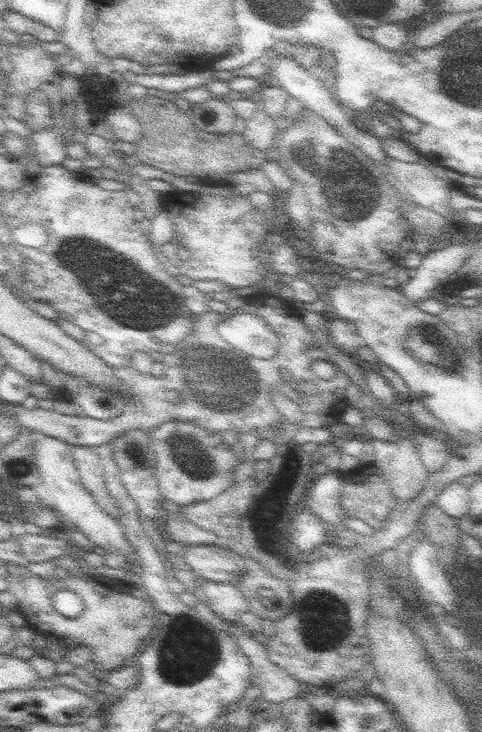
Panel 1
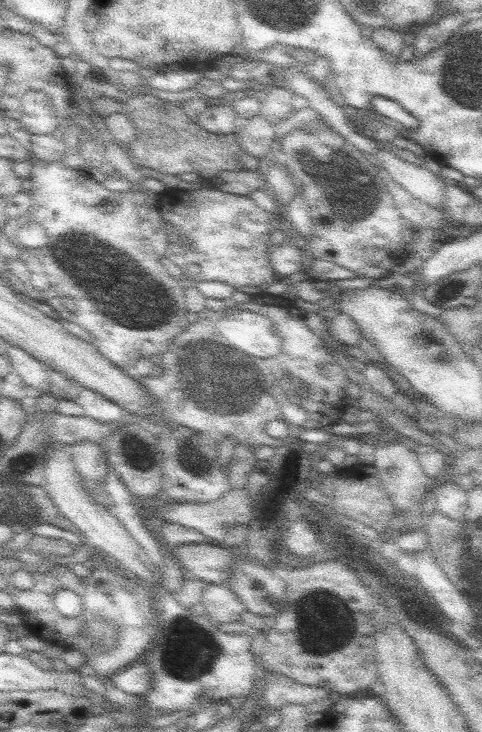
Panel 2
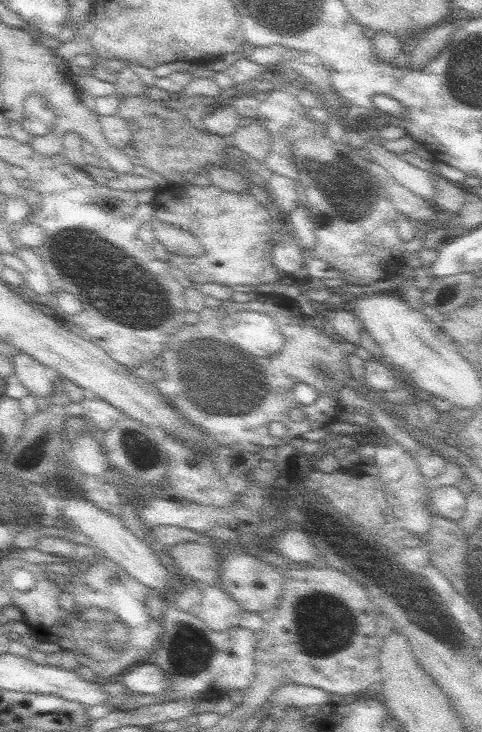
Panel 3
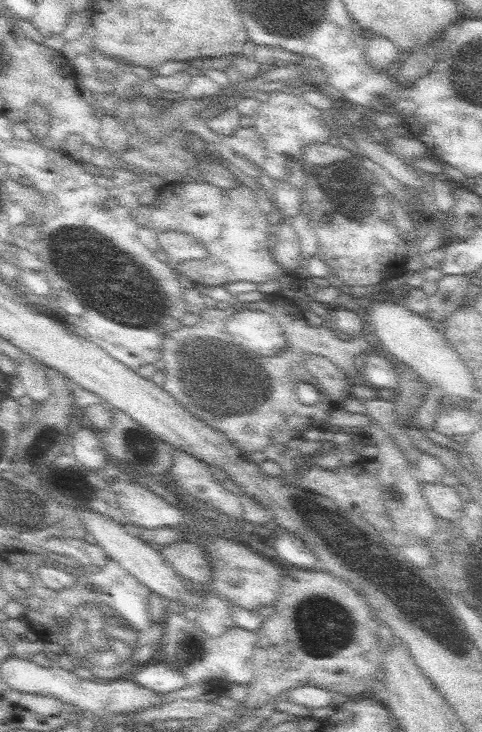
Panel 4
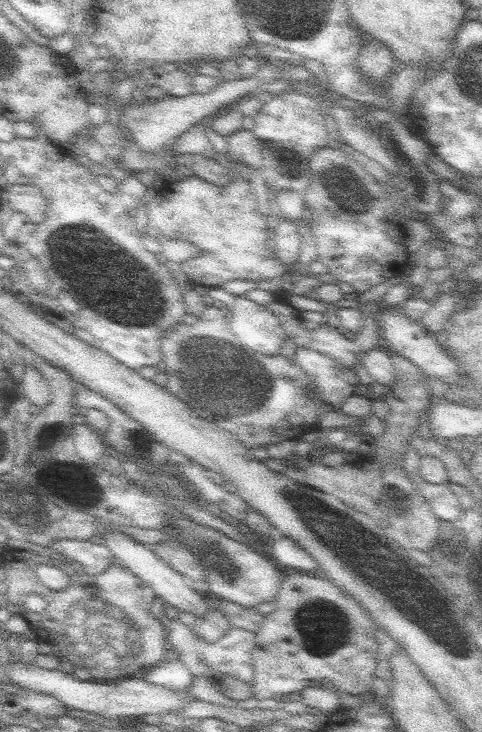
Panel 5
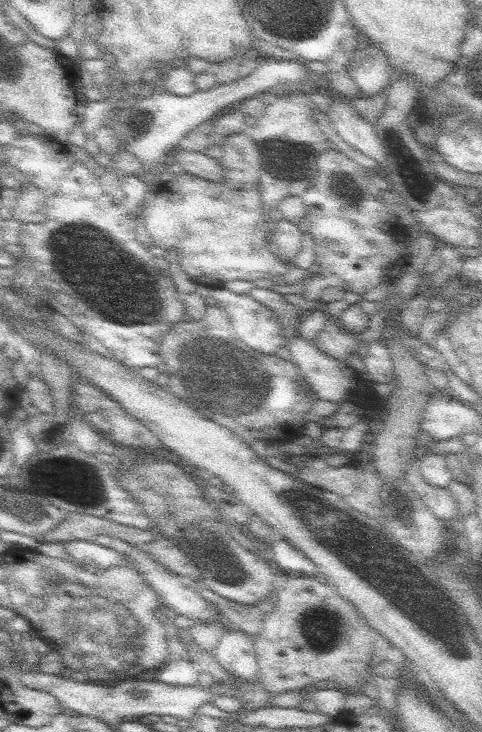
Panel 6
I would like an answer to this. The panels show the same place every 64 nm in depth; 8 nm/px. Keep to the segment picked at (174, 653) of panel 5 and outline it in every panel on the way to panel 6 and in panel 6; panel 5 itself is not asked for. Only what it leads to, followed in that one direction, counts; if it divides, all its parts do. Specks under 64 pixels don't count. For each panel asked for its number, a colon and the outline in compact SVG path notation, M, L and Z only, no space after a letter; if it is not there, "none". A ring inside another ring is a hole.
6: M231 628L231 630L227 630L227 634L219 640L219 644L209 654L215 662L219 662L219 666L227 674L231 674L235 678L245 678L247 682L253 682L259 672L253 638L255 636L249 636L241 630Z

